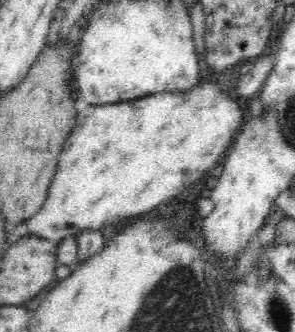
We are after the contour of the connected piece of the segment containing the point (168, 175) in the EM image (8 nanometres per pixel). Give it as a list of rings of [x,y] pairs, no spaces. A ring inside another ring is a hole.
[[[200,77],[198,84],[194,88],[188,89],[183,93],[171,93],[171,91],[164,91],[163,93],[154,93],[153,95],[141,96],[135,100],[125,102],[115,102],[111,104],[90,104],[82,112],[76,115],[75,126],[73,126],[69,136],[66,138],[63,145],[58,165],[56,166],[56,173],[51,180],[47,198],[43,206],[31,218],[28,218],[26,224],[31,234],[35,234],[48,240],[49,242],[58,243],[67,236],[74,236],[77,232],[83,230],[100,231],[101,228],[107,226],[117,226],[117,224],[125,225],[128,221],[133,221],[136,217],[150,215],[156,211],[159,204],[167,202],[175,198],[179,193],[189,188],[192,184],[199,180],[203,180],[204,173],[212,169],[217,160],[221,156],[225,156],[229,148],[233,144],[234,138],[241,128],[242,114],[241,108],[236,98],[227,96],[220,88],[215,78]]]

